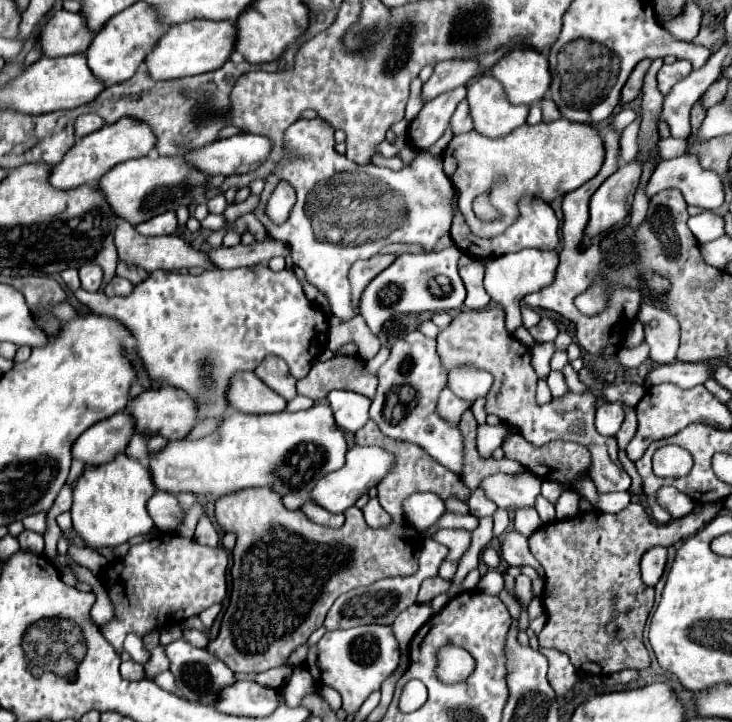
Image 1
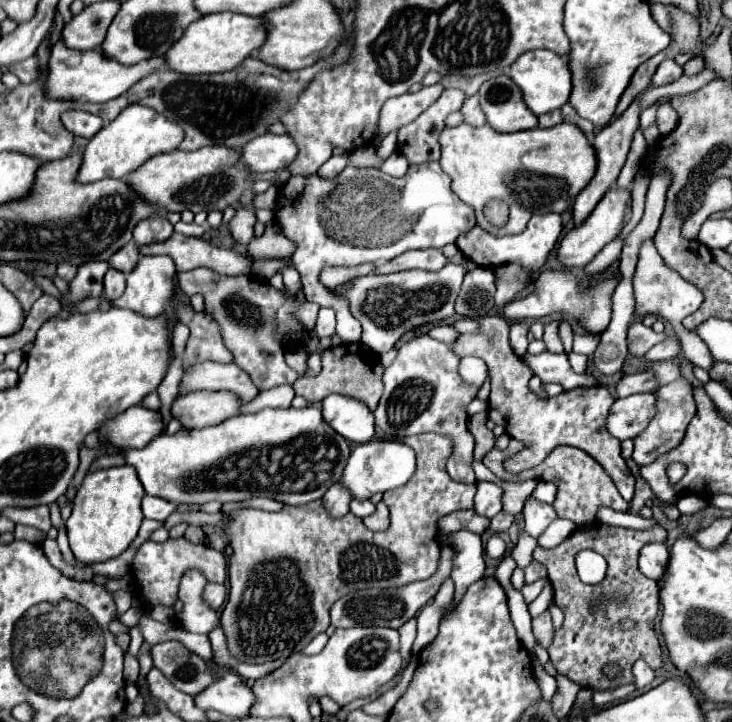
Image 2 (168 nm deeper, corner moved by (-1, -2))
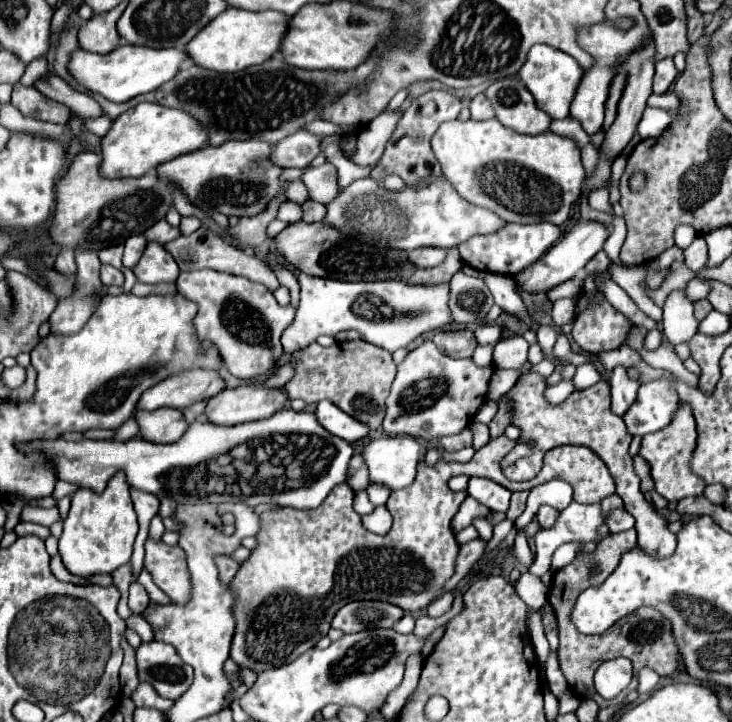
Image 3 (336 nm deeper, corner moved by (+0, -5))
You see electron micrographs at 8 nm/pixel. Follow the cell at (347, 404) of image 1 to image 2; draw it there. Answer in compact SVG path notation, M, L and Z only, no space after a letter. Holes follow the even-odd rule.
M331 394L323 400L323 420L351 442L367 442L375 436L373 412L361 400L345 394Z

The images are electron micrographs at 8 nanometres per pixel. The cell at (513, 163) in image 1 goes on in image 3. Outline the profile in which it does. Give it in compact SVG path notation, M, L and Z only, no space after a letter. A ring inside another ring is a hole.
M498 119L446 121L432 137L432 151L442 165L444 177L454 185L460 197L464 197L472 205L494 211L506 223L548 221L554 225L562 225L570 215L572 203L580 197L582 183L586 177L586 171L580 161L580 151L570 139L558 137L552 131L542 135L522 135L504 127Z

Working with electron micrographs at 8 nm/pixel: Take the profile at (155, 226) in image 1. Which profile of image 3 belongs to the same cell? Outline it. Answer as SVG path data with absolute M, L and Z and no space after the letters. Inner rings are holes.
M134 235L134 237L128 237L126 243L124 243L124 255L122 255L122 265L126 269L132 269L138 259L142 257L142 249L146 247L146 239L142 235Z

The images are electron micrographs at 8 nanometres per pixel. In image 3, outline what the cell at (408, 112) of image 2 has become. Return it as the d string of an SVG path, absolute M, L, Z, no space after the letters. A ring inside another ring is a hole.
M384 111L376 119L372 119L358 135L358 147L350 157L352 163L362 167L376 165L378 157L382 157L382 149L394 131L394 123L398 123L400 113Z

